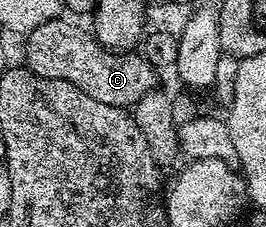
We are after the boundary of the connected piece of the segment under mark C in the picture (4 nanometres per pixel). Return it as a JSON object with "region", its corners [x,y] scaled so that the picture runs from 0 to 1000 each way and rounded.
{"region":[[[218,75],[177,93],[162,110],[147,110],[132,132],[113,137],[94,189],[94,264],[90,291],[117,322],[132,322],[147,339],[192,339],[222,357],[252,357],[267,374],[282,374],[297,392],[312,392],[312,410],[327,410],[327,427],[357,427],[357,445],[387,445],[387,463],[432,463],[436,471],[496,476],[500,458],[523,445],[523,427],[538,427],[556,401],[579,396],[594,379],[594,317],[556,269],[538,256],[526,233],[444,233],[410,220],[331,132],[320,137],[305,119],[286,119],[256,79]]]}

